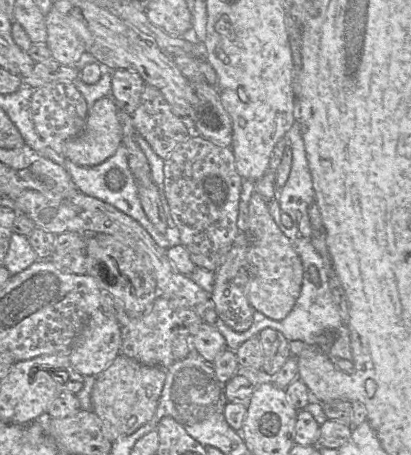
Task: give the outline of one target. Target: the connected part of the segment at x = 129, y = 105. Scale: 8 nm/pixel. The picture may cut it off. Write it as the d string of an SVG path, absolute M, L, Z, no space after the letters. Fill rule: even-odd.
M126 69L112 72L111 97L125 112L132 114L137 109L145 82L139 73Z

